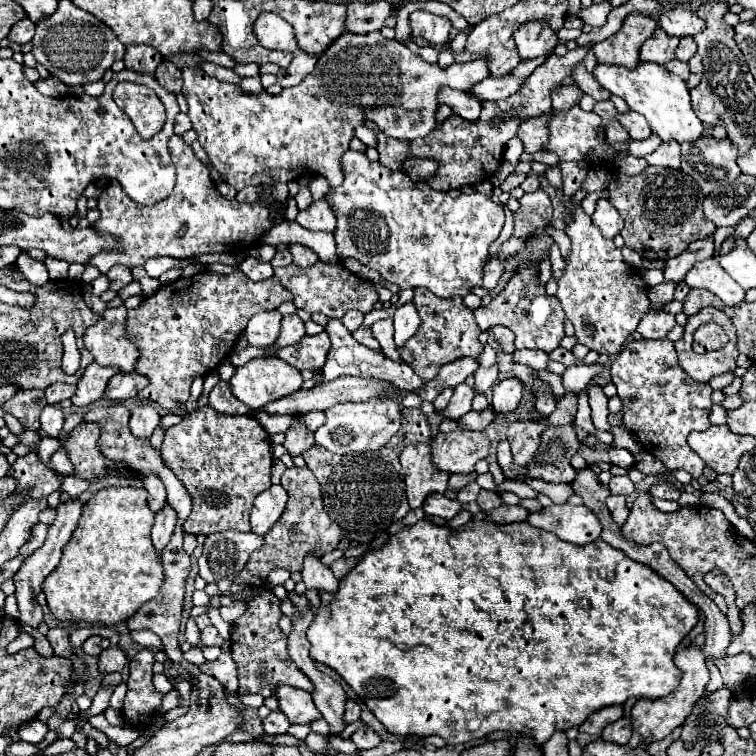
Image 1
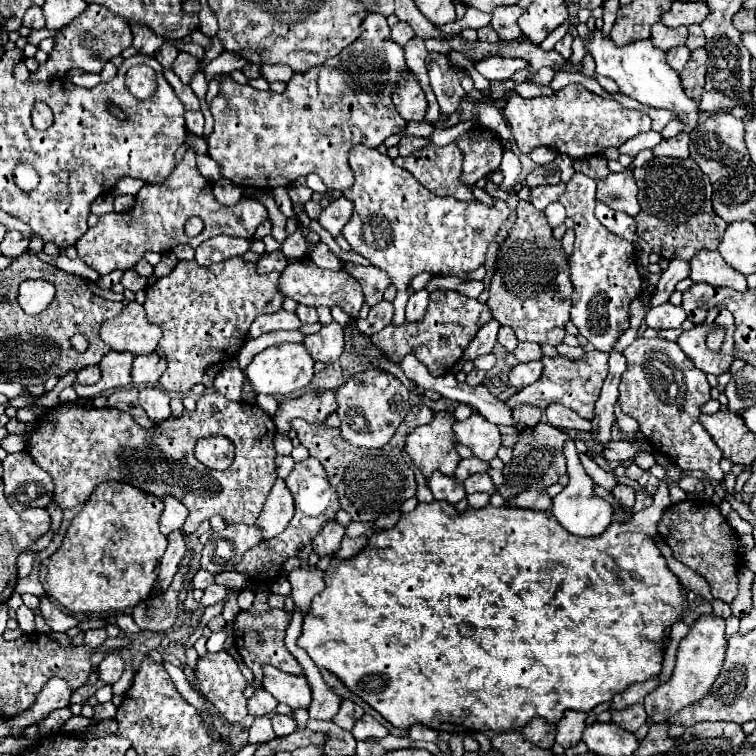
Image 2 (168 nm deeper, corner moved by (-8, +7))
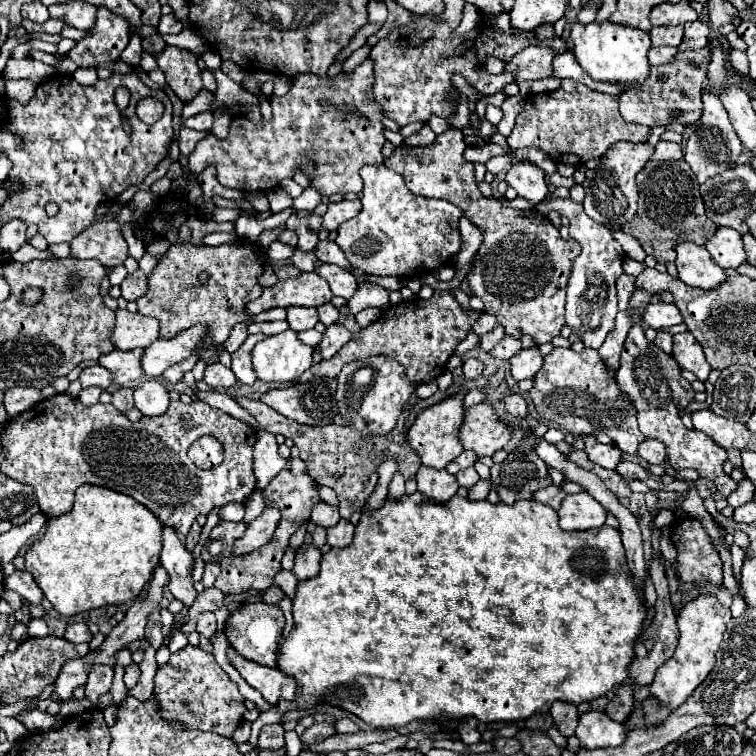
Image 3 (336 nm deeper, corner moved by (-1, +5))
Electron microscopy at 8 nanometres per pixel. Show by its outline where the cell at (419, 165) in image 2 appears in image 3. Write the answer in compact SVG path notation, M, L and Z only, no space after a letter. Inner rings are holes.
M447 129L445 133L437 135L435 141L427 147L397 147L395 153L389 159L385 159L385 165L391 171L399 173L405 179L409 191L413 191L415 195L445 199L457 205L475 227L485 231L473 269L467 275L471 295L479 297L485 303L485 311L497 317L499 325L503 325L507 335L517 339L521 339L521 335L531 335L537 345L549 343L553 337L561 333L561 327L565 325L565 289L567 289L571 265L575 257L581 253L581 245L577 245L577 241L573 239L563 239L559 235L559 229L555 229L549 223L549 219L537 211L511 209L493 197L489 199L483 197L475 181L473 163L461 159L465 149L467 145L463 141L463 133L459 129Z

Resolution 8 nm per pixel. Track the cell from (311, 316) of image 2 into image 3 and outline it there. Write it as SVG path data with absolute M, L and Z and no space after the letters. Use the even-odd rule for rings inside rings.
M289 307L287 309L287 323L293 331L313 329L319 321L315 307Z

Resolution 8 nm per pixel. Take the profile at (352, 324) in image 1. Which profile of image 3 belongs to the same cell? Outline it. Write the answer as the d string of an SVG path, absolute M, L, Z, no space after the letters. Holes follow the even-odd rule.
M321 265L315 269L323 279L327 279L327 283L331 285L331 291L333 295L339 295L343 299L349 299L353 297L355 289L357 289L357 279L347 271L347 269L341 269L337 265Z

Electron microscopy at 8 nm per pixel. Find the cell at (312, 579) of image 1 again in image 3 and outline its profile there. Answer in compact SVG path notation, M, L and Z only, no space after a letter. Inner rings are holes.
M319 501L319 505L313 505L311 521L315 525L323 525L325 529L327 527L333 527L339 521L339 507L337 505L329 505L325 501Z

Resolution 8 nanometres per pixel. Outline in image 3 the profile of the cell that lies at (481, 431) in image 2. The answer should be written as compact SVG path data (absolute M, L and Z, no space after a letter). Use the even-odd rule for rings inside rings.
M479 403L465 411L465 423L459 437L465 449L473 449L479 457L491 457L509 443L511 427L499 419L491 403Z

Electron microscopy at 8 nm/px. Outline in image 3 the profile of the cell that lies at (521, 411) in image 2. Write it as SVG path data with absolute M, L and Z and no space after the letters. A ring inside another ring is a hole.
M507 393L503 401L505 401L505 407L511 415L515 415L515 417L525 417L527 415L527 401L521 393Z

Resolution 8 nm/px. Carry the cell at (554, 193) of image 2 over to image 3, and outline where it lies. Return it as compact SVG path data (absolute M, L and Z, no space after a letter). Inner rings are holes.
M529 161L515 163L507 171L505 181L509 183L509 187L513 187L517 191L519 197L523 197L527 201L533 201L533 203L541 203L549 193L543 171Z

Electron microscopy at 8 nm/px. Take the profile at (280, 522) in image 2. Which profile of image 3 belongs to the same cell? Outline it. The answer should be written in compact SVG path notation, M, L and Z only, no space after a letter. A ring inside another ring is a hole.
M265 507L263 515L247 525L247 531L233 545L233 555L247 555L259 547L263 547L271 537L279 523L281 515L275 507Z

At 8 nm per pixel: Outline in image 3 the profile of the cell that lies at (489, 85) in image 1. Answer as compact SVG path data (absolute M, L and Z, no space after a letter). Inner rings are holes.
M571 51L559 55L553 61L553 69L555 69L555 77L569 77L575 79L583 85L587 85L593 91L601 91L601 93L609 93L609 95L621 95L625 89L621 89L621 85L605 85L603 81L593 81L583 69L581 65L577 65L577 59L573 57Z

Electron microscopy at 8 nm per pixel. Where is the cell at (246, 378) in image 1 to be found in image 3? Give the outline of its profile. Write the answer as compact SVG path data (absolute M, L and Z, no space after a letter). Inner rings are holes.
M293 329L265 337L253 349L257 377L267 383L289 383L313 365L313 347L299 341Z

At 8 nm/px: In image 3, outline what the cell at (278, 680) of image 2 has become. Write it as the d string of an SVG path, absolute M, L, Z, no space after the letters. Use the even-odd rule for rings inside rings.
M233 647L227 649L227 659L241 673L241 677L263 695L265 701L275 705L279 699L291 701L295 697L295 689L297 689L295 679L283 675L279 669L257 665L255 661L247 661Z

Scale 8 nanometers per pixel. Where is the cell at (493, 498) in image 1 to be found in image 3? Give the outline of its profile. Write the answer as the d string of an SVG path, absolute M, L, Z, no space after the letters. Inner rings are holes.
M509 453L505 461L491 467L491 483L503 503L513 505L519 499L531 499L531 493L551 483L545 461L537 453Z

